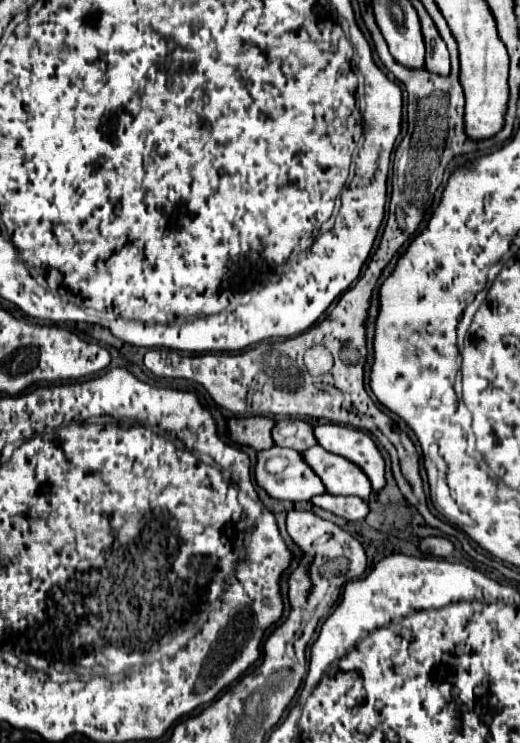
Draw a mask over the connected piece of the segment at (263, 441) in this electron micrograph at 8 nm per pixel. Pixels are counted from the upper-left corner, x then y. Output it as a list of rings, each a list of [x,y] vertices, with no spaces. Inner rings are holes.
[[[249,416],[249,418],[229,418],[231,440],[241,446],[251,446],[257,452],[273,448],[273,426],[275,420],[267,416]]]

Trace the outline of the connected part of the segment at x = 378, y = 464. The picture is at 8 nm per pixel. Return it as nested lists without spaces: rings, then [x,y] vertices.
[[[325,424],[315,426],[315,438],[325,450],[355,462],[371,480],[373,490],[379,492],[385,488],[385,460],[375,442],[363,430],[339,424]]]

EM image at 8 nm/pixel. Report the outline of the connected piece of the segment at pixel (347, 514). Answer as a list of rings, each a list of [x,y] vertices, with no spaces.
[[[321,494],[311,500],[311,504],[329,510],[345,520],[365,520],[369,514],[369,504],[361,498],[355,496],[331,496],[331,494]]]

